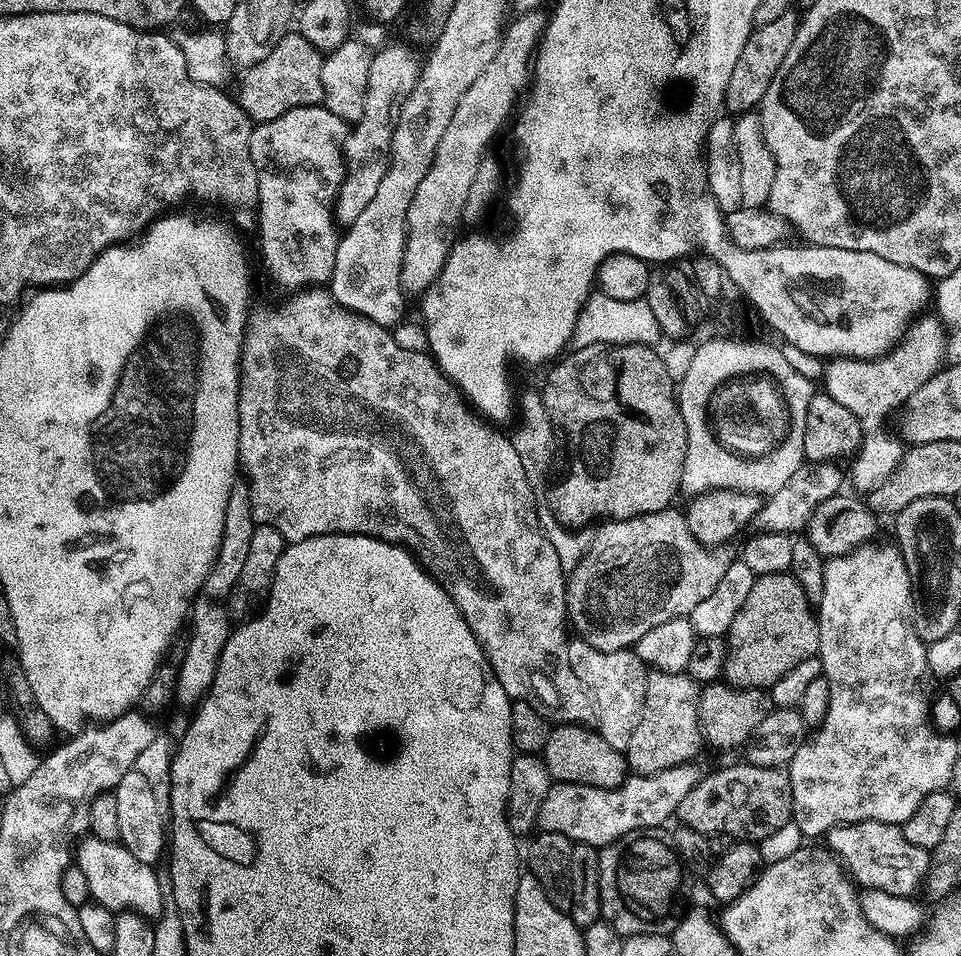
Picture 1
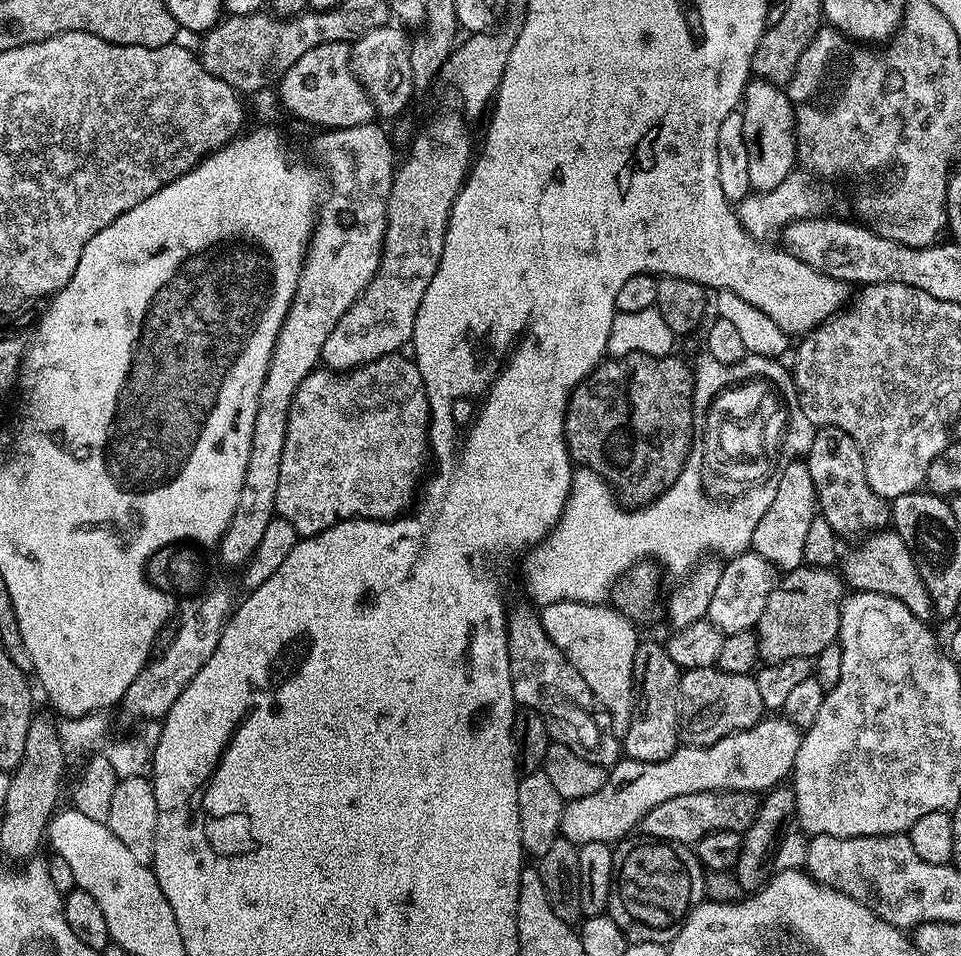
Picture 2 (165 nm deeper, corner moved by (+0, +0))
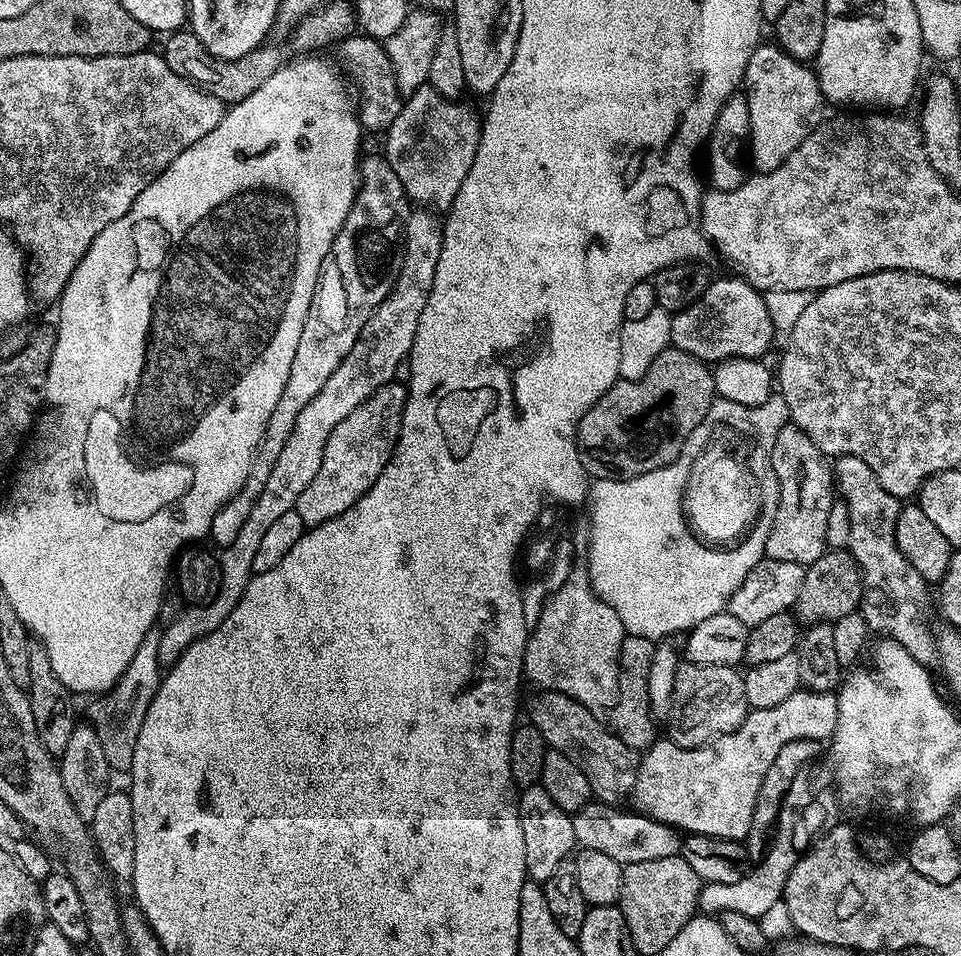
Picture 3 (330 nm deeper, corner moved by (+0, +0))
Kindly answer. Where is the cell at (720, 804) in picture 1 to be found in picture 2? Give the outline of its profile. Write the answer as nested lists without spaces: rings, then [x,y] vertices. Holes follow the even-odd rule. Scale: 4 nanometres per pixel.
[[[699,792],[698,794],[682,794],[678,798],[670,798],[670,802],[662,802],[662,806],[654,806],[654,810],[650,810],[650,814],[646,814],[641,818],[638,825],[638,832],[641,832],[641,837],[647,838],[652,842],[667,842],[669,844],[682,844],[685,846],[694,846],[700,841],[706,834],[711,832],[717,832],[718,830],[730,830],[731,832],[743,833],[752,825],[754,818],[760,810],[761,797],[755,792]]]

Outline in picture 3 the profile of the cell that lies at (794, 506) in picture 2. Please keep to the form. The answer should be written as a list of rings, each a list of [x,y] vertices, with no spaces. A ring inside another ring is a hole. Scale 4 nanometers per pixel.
[[[786,426],[778,434],[778,442],[774,442],[774,450],[772,451],[772,465],[774,466],[774,474],[778,478],[778,510],[776,511],[776,517],[774,518],[774,526],[770,530],[770,534],[766,538],[766,546],[764,547],[764,554],[767,559],[777,560],[778,562],[798,562],[802,565],[813,564],[818,558],[822,558],[828,548],[826,542],[826,521],[830,514],[830,506],[834,499],[834,468],[830,463],[829,457],[822,454],[822,450],[818,450],[818,446],[814,446],[814,442],[810,442],[810,438],[806,438],[806,434],[801,428],[795,426]]]

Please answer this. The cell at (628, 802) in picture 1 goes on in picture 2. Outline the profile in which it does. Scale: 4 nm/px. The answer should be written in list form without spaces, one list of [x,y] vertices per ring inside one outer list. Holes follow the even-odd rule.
[[[783,718],[759,720],[750,730],[742,730],[733,736],[714,742],[709,748],[694,748],[691,746],[677,747],[676,753],[662,762],[638,762],[620,758],[608,772],[608,780],[595,794],[586,798],[569,800],[565,803],[560,836],[574,845],[586,842],[602,842],[612,844],[620,840],[628,831],[639,825],[641,818],[650,814],[654,806],[662,806],[662,802],[670,802],[670,798],[678,798],[682,794],[698,794],[699,792],[755,792],[767,793],[769,788],[775,788],[791,773],[792,763],[800,749],[802,739],[801,729]]]

